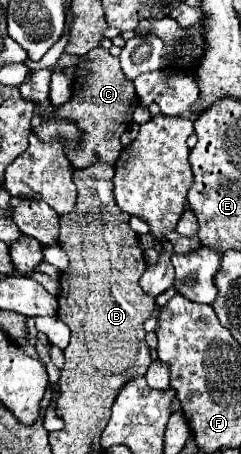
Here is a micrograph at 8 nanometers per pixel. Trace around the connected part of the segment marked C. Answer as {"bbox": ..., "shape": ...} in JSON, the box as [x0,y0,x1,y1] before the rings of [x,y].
{"bbox":[55,46,137,168],"shape":[[[99,46],[99,48],[93,48],[93,52],[85,54],[83,58],[85,60],[81,60],[77,66],[81,66],[87,74],[75,78],[71,100],[55,108],[55,112],[61,118],[77,122],[77,126],[83,132],[83,146],[81,150],[75,152],[75,160],[71,160],[75,168],[87,168],[99,162],[115,164],[117,156],[123,150],[123,144],[119,138],[133,122],[133,110],[137,108],[137,94],[121,70],[119,58],[111,56],[109,50]]]}

